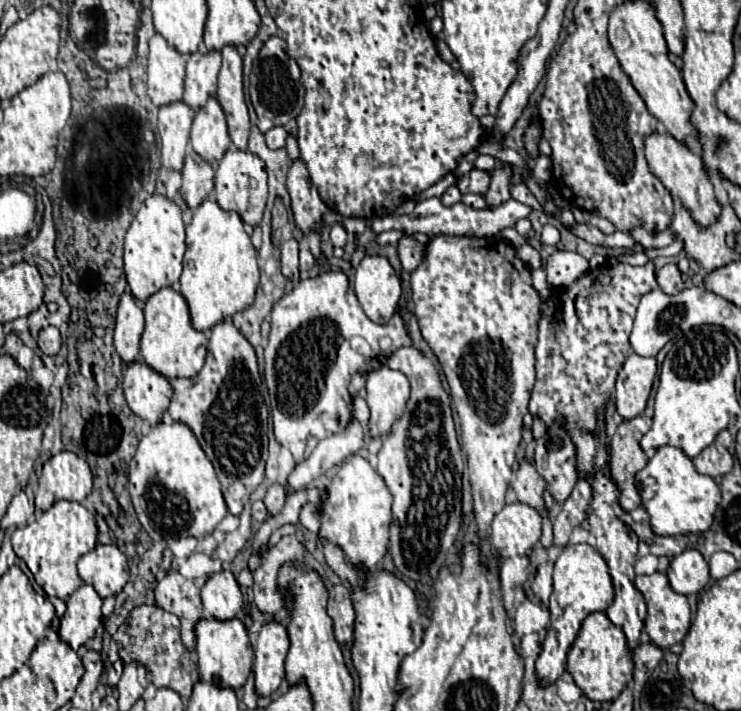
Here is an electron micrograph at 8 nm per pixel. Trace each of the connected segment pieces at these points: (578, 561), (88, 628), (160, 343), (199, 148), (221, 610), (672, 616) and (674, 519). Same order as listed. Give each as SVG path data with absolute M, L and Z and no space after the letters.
M568 544L564 546L562 554L554 564L554 590L550 596L550 614L552 614L552 628L544 640L544 648L536 660L536 674L540 686L554 684L566 672L566 654L580 630L582 620L592 612L604 612L612 598L612 578L608 574L608 566L604 558L598 554L596 548L590 544Z
M82 584L66 602L66 611L60 620L60 640L78 650L86 644L102 624L102 598L88 584Z
M174 288L158 290L152 298L146 300L144 316L146 316L146 330L142 334L142 344L140 344L142 362L168 380L194 378L204 366L208 338L204 332L192 328L190 312L184 296Z
M210 98L208 104L194 116L190 140L196 154L208 164L218 162L230 148L226 116L216 98Z
M230 570L212 574L202 588L204 612L216 620L232 620L242 610L242 592Z
M654 572L650 576L636 576L636 588L644 594L646 606L648 606L648 618L646 618L646 632L650 636L650 640L666 650L676 642L682 642L684 636L688 634L690 628L690 620L692 620L692 612L688 606L688 600L684 594L676 594L672 590L672 586L668 584L668 576L662 572Z
M662 446L656 450L646 468L636 474L636 488L642 496L642 506L650 514L652 532L660 536L708 530L720 502L720 490L716 482L710 476L698 474L692 460L674 446Z

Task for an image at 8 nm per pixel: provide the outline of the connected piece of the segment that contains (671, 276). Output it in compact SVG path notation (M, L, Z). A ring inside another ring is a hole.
M666 264L658 270L656 274L656 282L658 286L666 292L666 294L678 294L684 290L684 282L680 278L680 270L676 264Z

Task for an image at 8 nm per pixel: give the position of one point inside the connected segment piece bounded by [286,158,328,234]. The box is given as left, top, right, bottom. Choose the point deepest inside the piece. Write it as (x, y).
(306, 205)

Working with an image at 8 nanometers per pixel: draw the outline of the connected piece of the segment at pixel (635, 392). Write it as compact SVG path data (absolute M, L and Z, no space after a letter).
M632 352L616 378L612 394L616 414L620 414L624 420L640 416L646 408L654 376L656 376L656 358L644 358Z

